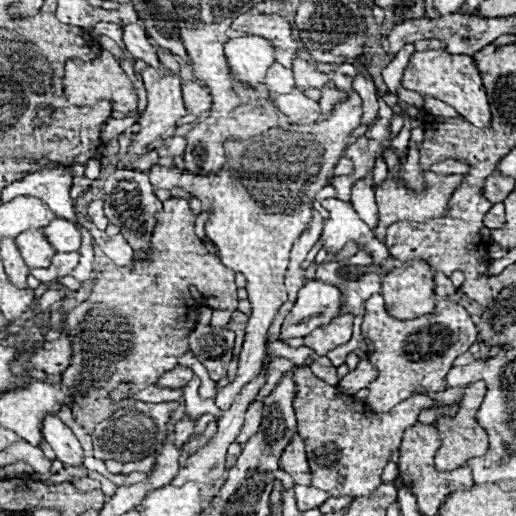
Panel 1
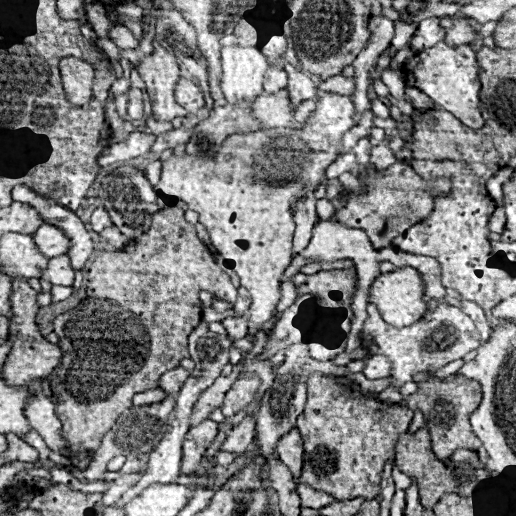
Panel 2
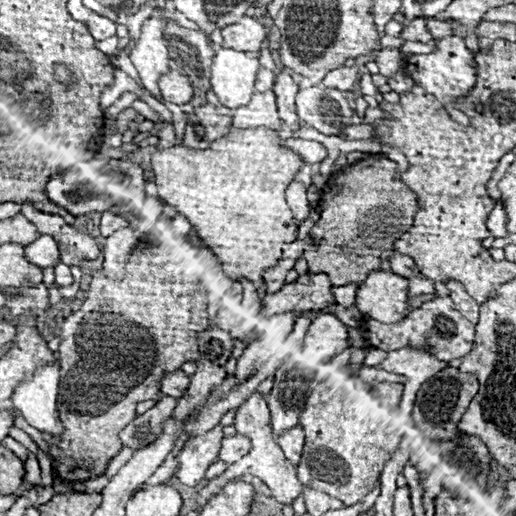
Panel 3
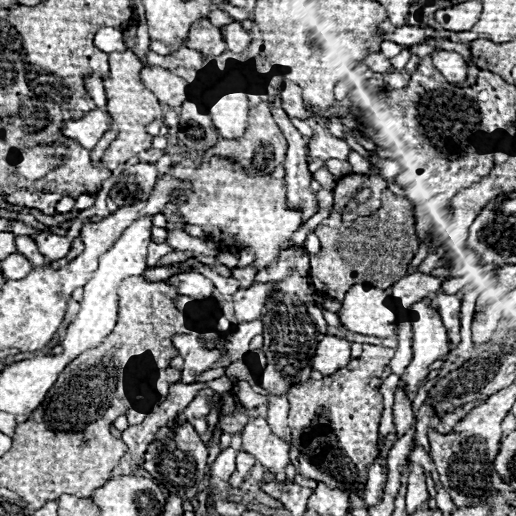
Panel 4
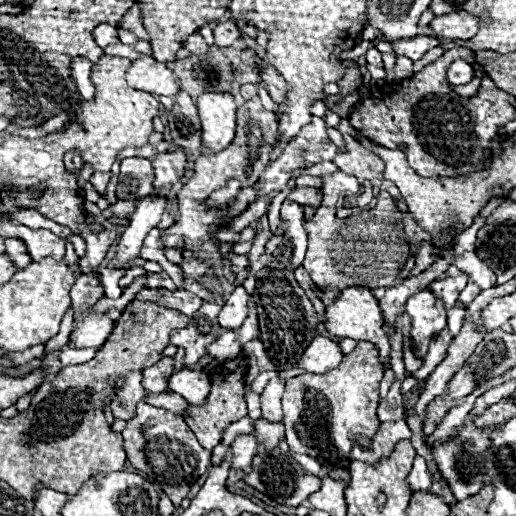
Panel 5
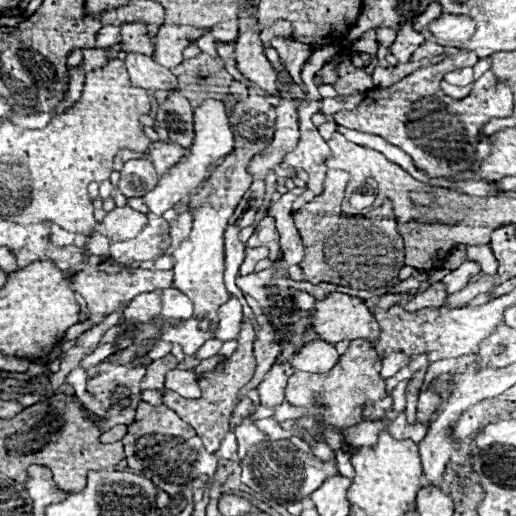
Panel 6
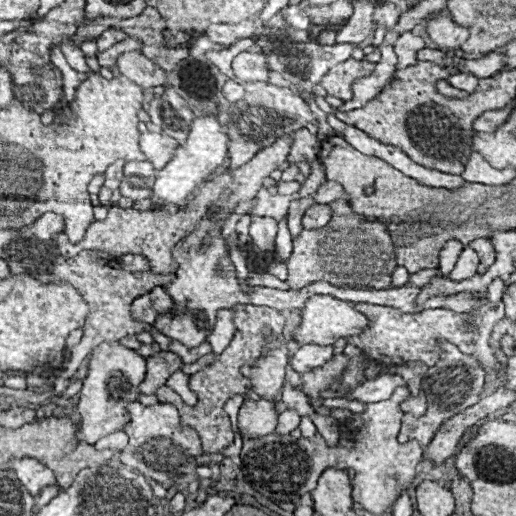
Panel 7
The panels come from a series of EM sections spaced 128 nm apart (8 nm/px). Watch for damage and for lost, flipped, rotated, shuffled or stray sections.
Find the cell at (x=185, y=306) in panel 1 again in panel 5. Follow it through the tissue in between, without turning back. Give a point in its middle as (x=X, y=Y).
(x=63, y=439)

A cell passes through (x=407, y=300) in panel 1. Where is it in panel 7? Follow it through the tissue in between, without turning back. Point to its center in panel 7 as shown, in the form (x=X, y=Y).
(x=325, y=319)

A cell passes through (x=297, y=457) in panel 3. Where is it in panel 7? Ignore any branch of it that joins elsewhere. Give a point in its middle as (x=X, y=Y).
(x=268, y=374)

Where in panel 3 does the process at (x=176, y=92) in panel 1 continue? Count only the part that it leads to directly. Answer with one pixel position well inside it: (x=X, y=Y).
(x=150, y=57)

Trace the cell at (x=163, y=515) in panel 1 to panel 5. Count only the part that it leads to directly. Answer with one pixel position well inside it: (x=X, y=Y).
(x=112, y=508)

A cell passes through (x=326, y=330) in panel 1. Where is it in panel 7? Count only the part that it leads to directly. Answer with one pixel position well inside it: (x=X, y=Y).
(x=310, y=357)

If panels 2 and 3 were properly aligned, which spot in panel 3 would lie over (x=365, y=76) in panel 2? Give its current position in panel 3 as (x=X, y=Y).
(x=360, y=72)

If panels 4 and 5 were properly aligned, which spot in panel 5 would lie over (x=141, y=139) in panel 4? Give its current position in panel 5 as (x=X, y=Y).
(x=138, y=135)

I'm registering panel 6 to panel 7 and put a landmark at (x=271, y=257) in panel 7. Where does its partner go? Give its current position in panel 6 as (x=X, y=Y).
(x=271, y=257)

